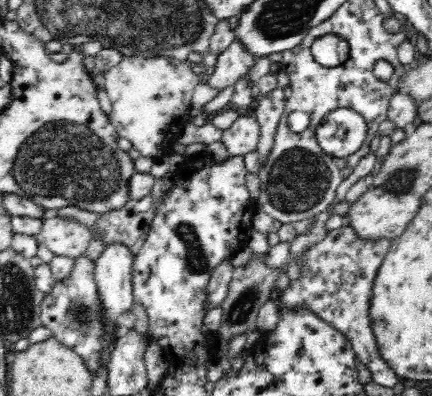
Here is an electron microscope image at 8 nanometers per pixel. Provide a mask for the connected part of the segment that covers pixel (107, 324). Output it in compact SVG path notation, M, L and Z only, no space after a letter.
M86 251L73 257L67 276L56 279L40 306L41 326L49 329L52 338L75 352L93 378L104 370L105 358L119 340L119 324L108 318L106 302L95 279L95 266L95 258Z

